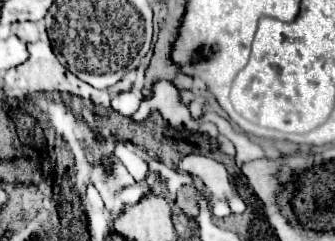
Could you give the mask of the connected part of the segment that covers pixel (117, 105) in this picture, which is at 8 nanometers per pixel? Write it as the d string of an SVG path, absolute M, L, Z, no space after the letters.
M125 92L125 94L115 94L111 100L111 108L123 116L131 116L139 110L141 98L135 92Z

